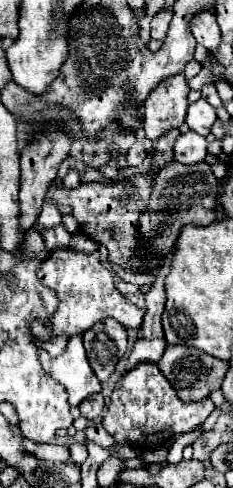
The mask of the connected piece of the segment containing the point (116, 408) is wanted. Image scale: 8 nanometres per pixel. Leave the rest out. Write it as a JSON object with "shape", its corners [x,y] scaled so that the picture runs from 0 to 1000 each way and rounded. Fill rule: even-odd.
{"shape":[[[614,740],[579,748],[562,760],[545,760],[494,789],[494,801],[476,809],[468,838],[433,863],[451,883],[494,900],[485,916],[511,916],[528,908],[639,920],[725,908],[725,900],[760,887],[828,883],[845,871],[863,871],[897,846],[914,842],[906,818],[880,818],[863,826],[785,826],[708,768],[682,760],[674,744]]]}

